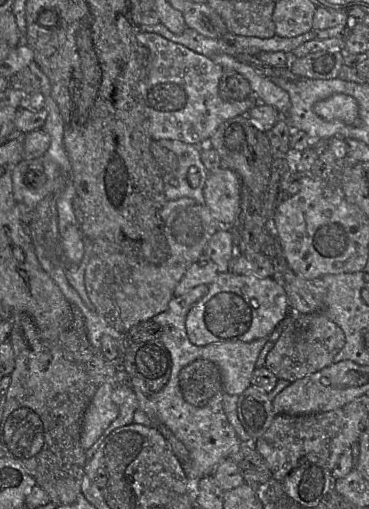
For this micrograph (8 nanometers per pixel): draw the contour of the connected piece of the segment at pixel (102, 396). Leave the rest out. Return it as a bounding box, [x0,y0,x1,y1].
[80,383,119,451]

